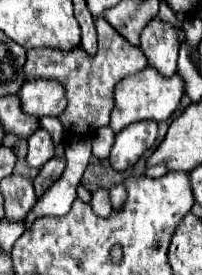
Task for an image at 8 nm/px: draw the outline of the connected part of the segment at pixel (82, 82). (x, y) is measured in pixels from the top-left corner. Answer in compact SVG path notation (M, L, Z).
M98 17L96 19L96 29L98 29L98 51L96 55L88 57L84 49L74 47L70 51L60 51L60 49L26 49L26 63L24 63L24 77L26 79L52 79L58 81L64 91L68 105L58 117L64 127L64 137L82 137L90 135L96 129L108 125L110 121L110 111L112 111L112 91L114 85L132 75L138 73L140 69L146 67L146 59L140 53L140 47L130 45L116 29L108 25L106 19Z

